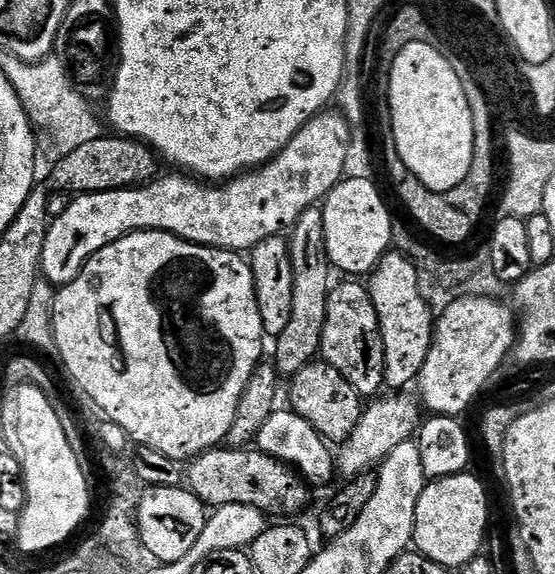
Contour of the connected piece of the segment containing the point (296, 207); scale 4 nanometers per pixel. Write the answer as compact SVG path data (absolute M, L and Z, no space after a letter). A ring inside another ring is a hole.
M321 112L310 119L292 137L290 144L286 144L286 148L282 148L282 152L273 156L265 166L257 166L255 170L238 174L219 184L172 172L176 174L168 174L165 178L160 176L147 184L135 185L129 189L98 191L73 197L66 212L49 223L39 267L43 281L51 282L56 288L70 284L99 250L138 230L164 230L199 246L237 252L251 251L262 240L277 237L293 227L307 209L323 203L329 192L344 178L344 165L354 130L343 114L328 113Z

